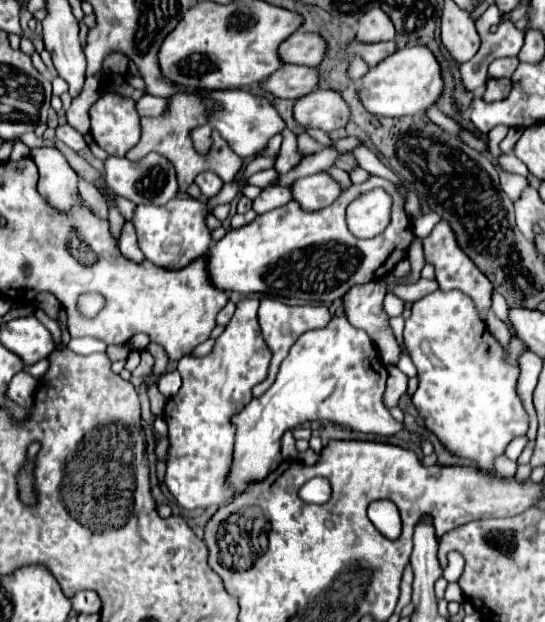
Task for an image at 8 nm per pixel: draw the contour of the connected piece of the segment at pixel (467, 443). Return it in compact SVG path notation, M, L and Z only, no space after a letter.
M434 291L412 305L412 315L406 319L404 345L418 369L418 391L412 395L412 403L424 419L430 433L438 437L444 449L460 459L468 459L472 467L486 475L492 475L494 461L500 457L514 437L528 431L528 413L516 393L516 381L520 375L518 357L528 349L520 339L510 337L508 347L500 345L480 319L472 299L462 291Z

